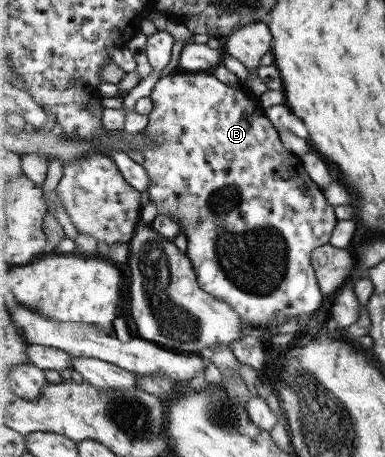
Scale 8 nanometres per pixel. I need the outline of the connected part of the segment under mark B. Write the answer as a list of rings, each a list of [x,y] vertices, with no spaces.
[[[175,72],[163,77],[155,86],[152,94],[155,110],[150,117],[150,126],[146,132],[155,136],[159,143],[147,145],[143,152],[147,161],[145,166],[151,174],[152,183],[149,192],[151,200],[157,204],[158,214],[171,213],[181,221],[183,231],[189,237],[188,254],[198,270],[198,279],[202,287],[211,294],[231,303],[242,314],[245,324],[279,326],[287,320],[301,319],[309,316],[321,306],[323,294],[318,284],[317,272],[313,268],[312,256],[315,249],[329,242],[333,228],[337,224],[334,206],[329,205],[323,190],[305,171],[299,156],[283,147],[274,124],[265,116],[259,96],[237,89],[224,80],[217,78],[213,72]]]

